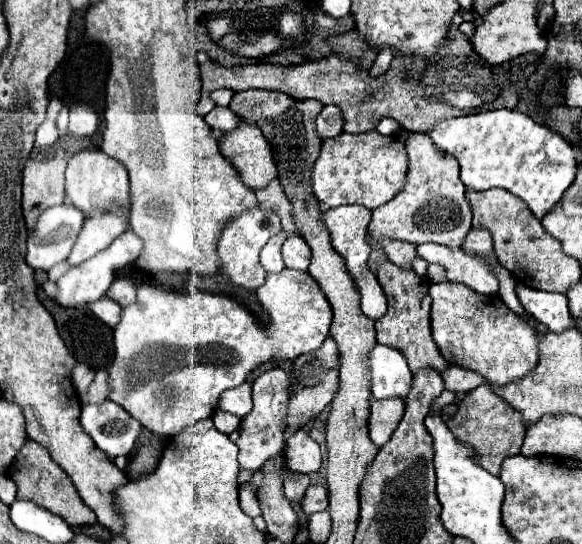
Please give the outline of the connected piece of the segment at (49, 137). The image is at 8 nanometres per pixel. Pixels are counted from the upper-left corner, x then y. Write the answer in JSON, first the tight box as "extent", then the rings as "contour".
{"extent":[36,120,58,148],"contour":[[[48,120],[48,122],[42,122],[36,130],[36,148],[46,148],[50,144],[54,144],[58,140],[58,128],[56,128],[56,122]]]}

